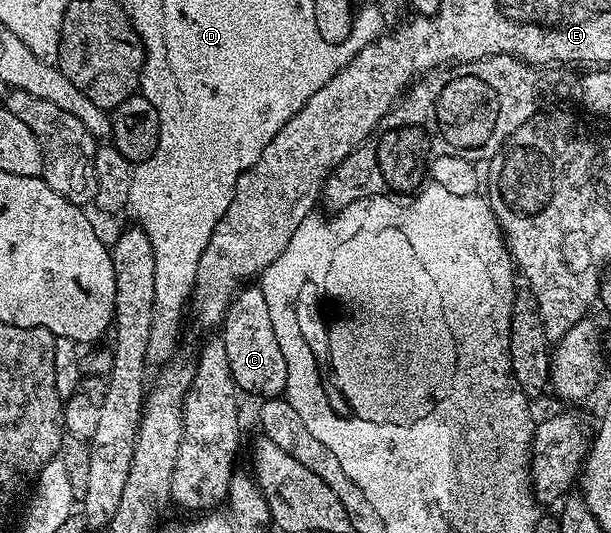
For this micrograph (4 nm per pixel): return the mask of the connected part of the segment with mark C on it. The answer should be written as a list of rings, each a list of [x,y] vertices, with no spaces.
[[[249,284],[238,290],[237,297],[225,314],[219,340],[227,348],[227,364],[231,364],[231,376],[242,395],[254,394],[257,400],[280,398],[287,388],[287,364],[279,340],[275,340],[275,328],[271,328],[271,312],[267,312],[267,300],[263,300],[260,285]]]

